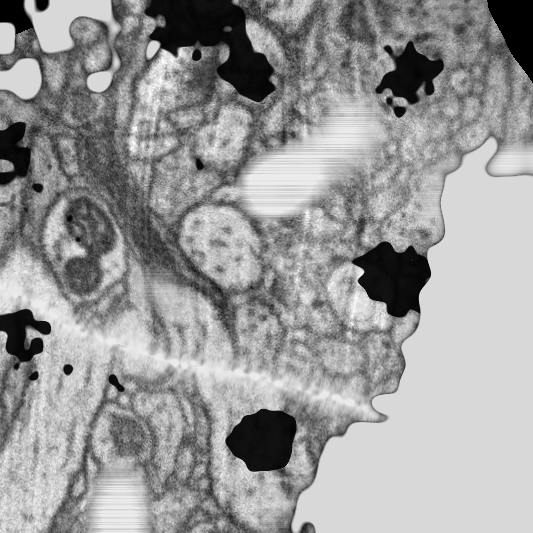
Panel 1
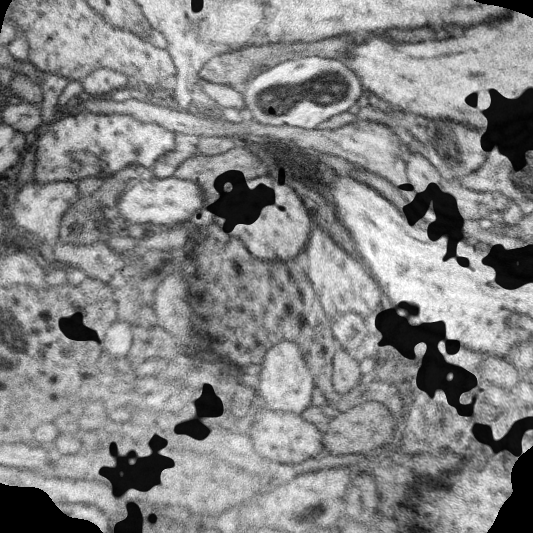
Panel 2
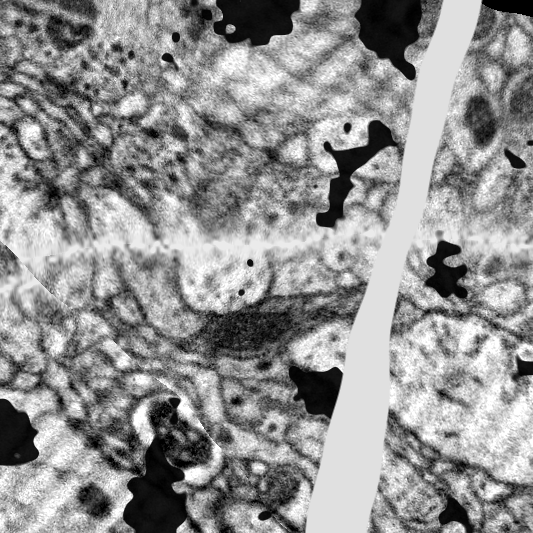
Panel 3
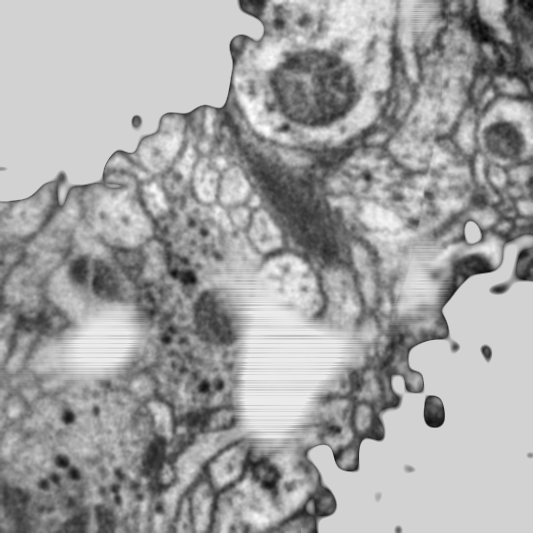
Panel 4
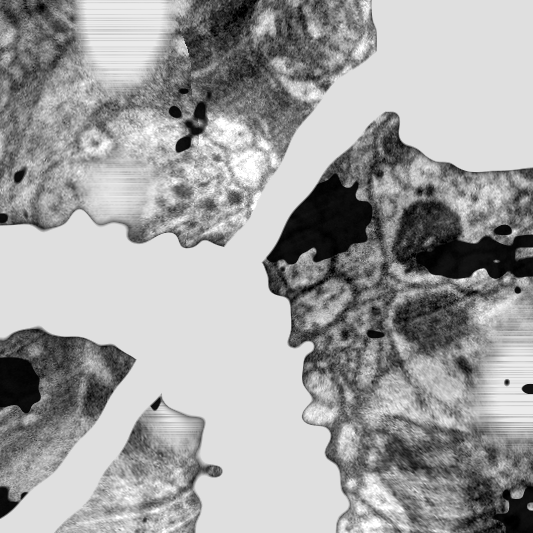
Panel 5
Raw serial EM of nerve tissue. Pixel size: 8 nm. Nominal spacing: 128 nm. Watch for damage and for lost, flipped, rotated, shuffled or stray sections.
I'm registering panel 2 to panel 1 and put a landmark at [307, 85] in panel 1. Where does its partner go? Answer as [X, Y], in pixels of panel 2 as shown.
[68, 282]

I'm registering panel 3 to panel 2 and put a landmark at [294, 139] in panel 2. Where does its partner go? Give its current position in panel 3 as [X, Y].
[185, 361]

